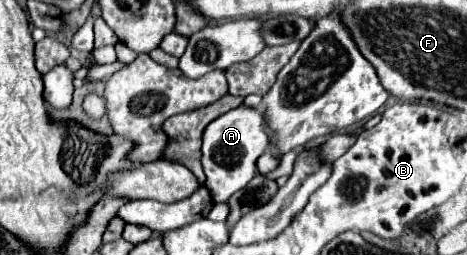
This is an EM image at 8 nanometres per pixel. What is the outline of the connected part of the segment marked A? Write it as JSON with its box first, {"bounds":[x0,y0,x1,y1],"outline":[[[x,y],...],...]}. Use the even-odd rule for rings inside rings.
{"bounds":[202,105,268,203],"outline":[[[246,105],[234,107],[234,111],[226,111],[224,115],[216,117],[206,127],[204,137],[202,137],[202,167],[204,167],[204,173],[206,173],[204,185],[208,187],[208,191],[210,191],[210,195],[216,203],[228,201],[230,195],[244,189],[244,185],[256,175],[256,159],[264,153],[266,147],[268,147],[268,135],[264,131],[264,115],[254,107],[246,107]]]}

